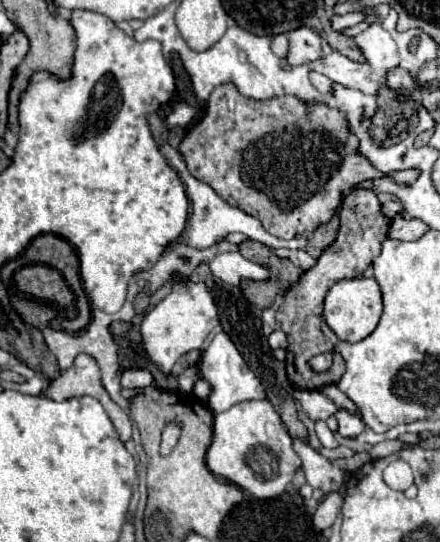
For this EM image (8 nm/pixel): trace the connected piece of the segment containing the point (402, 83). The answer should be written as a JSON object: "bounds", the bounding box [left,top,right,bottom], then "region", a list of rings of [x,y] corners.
{"bounds":[386,67,416,99],"region":[[[396,67],[396,69],[388,75],[386,85],[388,85],[390,89],[394,89],[394,91],[400,95],[400,99],[406,99],[406,97],[416,89],[416,83],[408,77],[408,73],[406,73],[402,67]]]}

